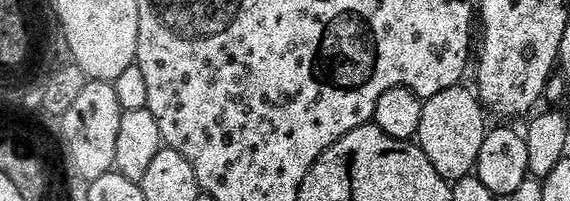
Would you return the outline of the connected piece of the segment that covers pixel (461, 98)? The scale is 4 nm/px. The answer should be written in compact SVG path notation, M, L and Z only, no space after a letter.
M463 84L455 85L450 91L442 91L442 95L427 98L422 111L422 127L418 127L415 136L434 171L449 183L473 176L479 163L479 151L490 130L488 125L484 126L486 110L480 104L479 96L471 88L464 88Z

